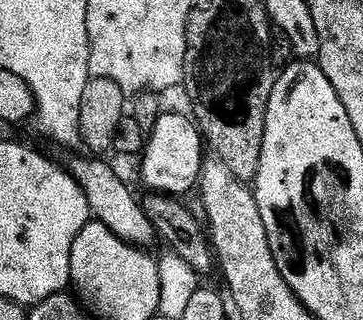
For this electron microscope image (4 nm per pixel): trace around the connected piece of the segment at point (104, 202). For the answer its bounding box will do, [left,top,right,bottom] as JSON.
[68,156,156,248]

